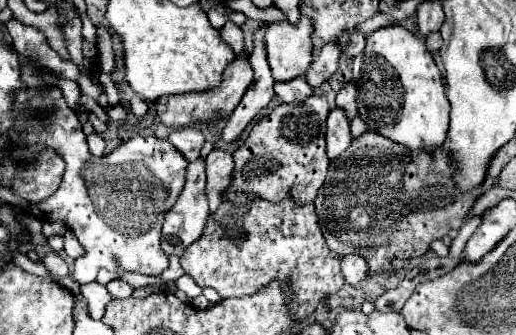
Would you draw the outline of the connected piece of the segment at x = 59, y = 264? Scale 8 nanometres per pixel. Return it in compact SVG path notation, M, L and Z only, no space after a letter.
M50 252L43 259L45 267L56 278L62 278L69 274L66 262L59 255Z

